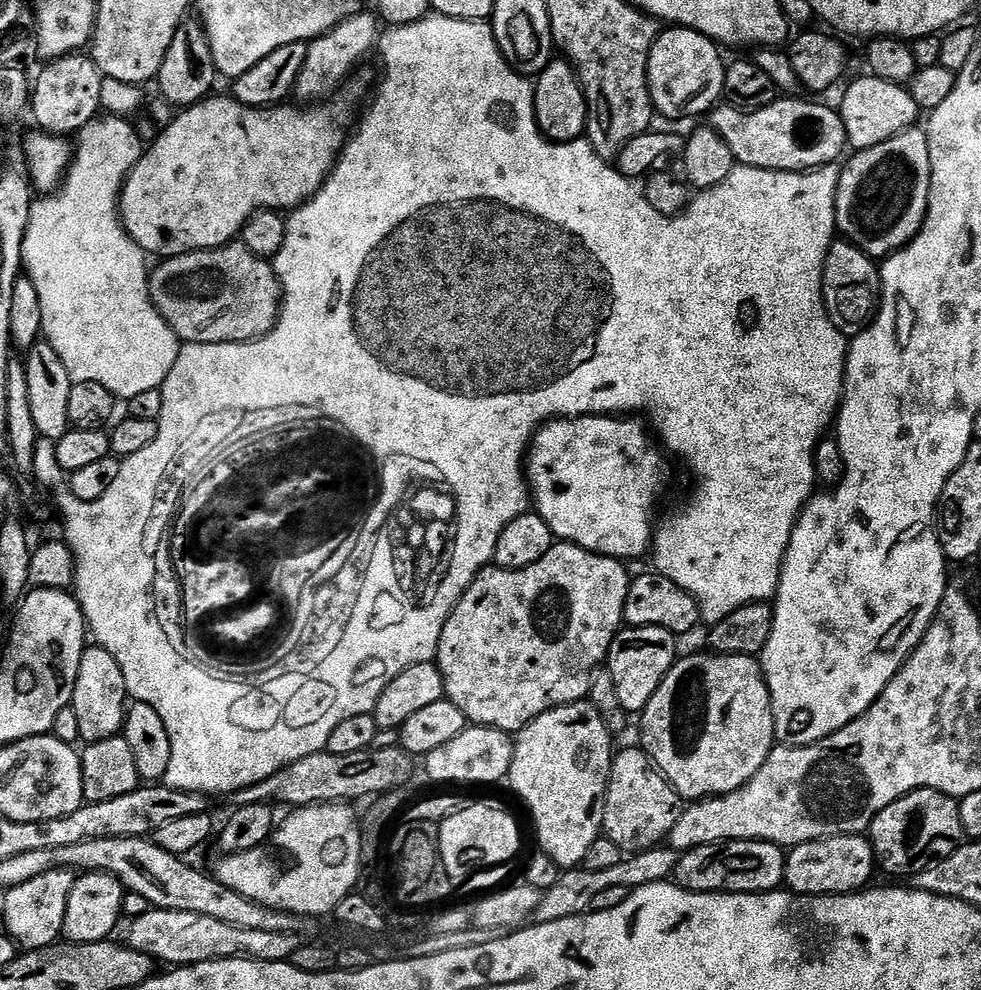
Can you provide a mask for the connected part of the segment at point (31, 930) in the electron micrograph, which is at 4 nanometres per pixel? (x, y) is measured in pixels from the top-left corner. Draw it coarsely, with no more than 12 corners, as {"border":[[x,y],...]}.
{"border":[[51,868],[3,893],[17,945],[61,939],[77,873]]}

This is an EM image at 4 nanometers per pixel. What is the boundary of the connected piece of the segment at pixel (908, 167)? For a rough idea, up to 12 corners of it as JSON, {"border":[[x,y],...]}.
{"border":[[913,126],[840,168],[836,231],[873,258],[924,227],[930,146]]}

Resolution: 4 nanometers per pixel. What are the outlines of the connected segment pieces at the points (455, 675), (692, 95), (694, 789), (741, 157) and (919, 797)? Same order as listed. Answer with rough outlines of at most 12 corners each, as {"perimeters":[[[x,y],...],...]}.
{"perimeters":[[[553,543],[478,573],[442,630],[442,692],[518,734],[589,695],[623,563]],[[693,28],[661,31],[648,93],[664,118],[707,113],[724,94],[721,49]],[[755,656],[677,659],[639,747],[684,802],[776,744]],[[778,98],[720,106],[710,127],[733,161],[775,172],[836,164],[835,107]],[[914,790],[873,818],[875,867],[919,877],[965,843],[957,797]]]}

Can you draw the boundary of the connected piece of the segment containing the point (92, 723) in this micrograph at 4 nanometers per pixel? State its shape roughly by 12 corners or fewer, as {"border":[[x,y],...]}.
{"border":[[85,647],[70,705],[84,742],[124,727],[126,689],[105,648]]}

